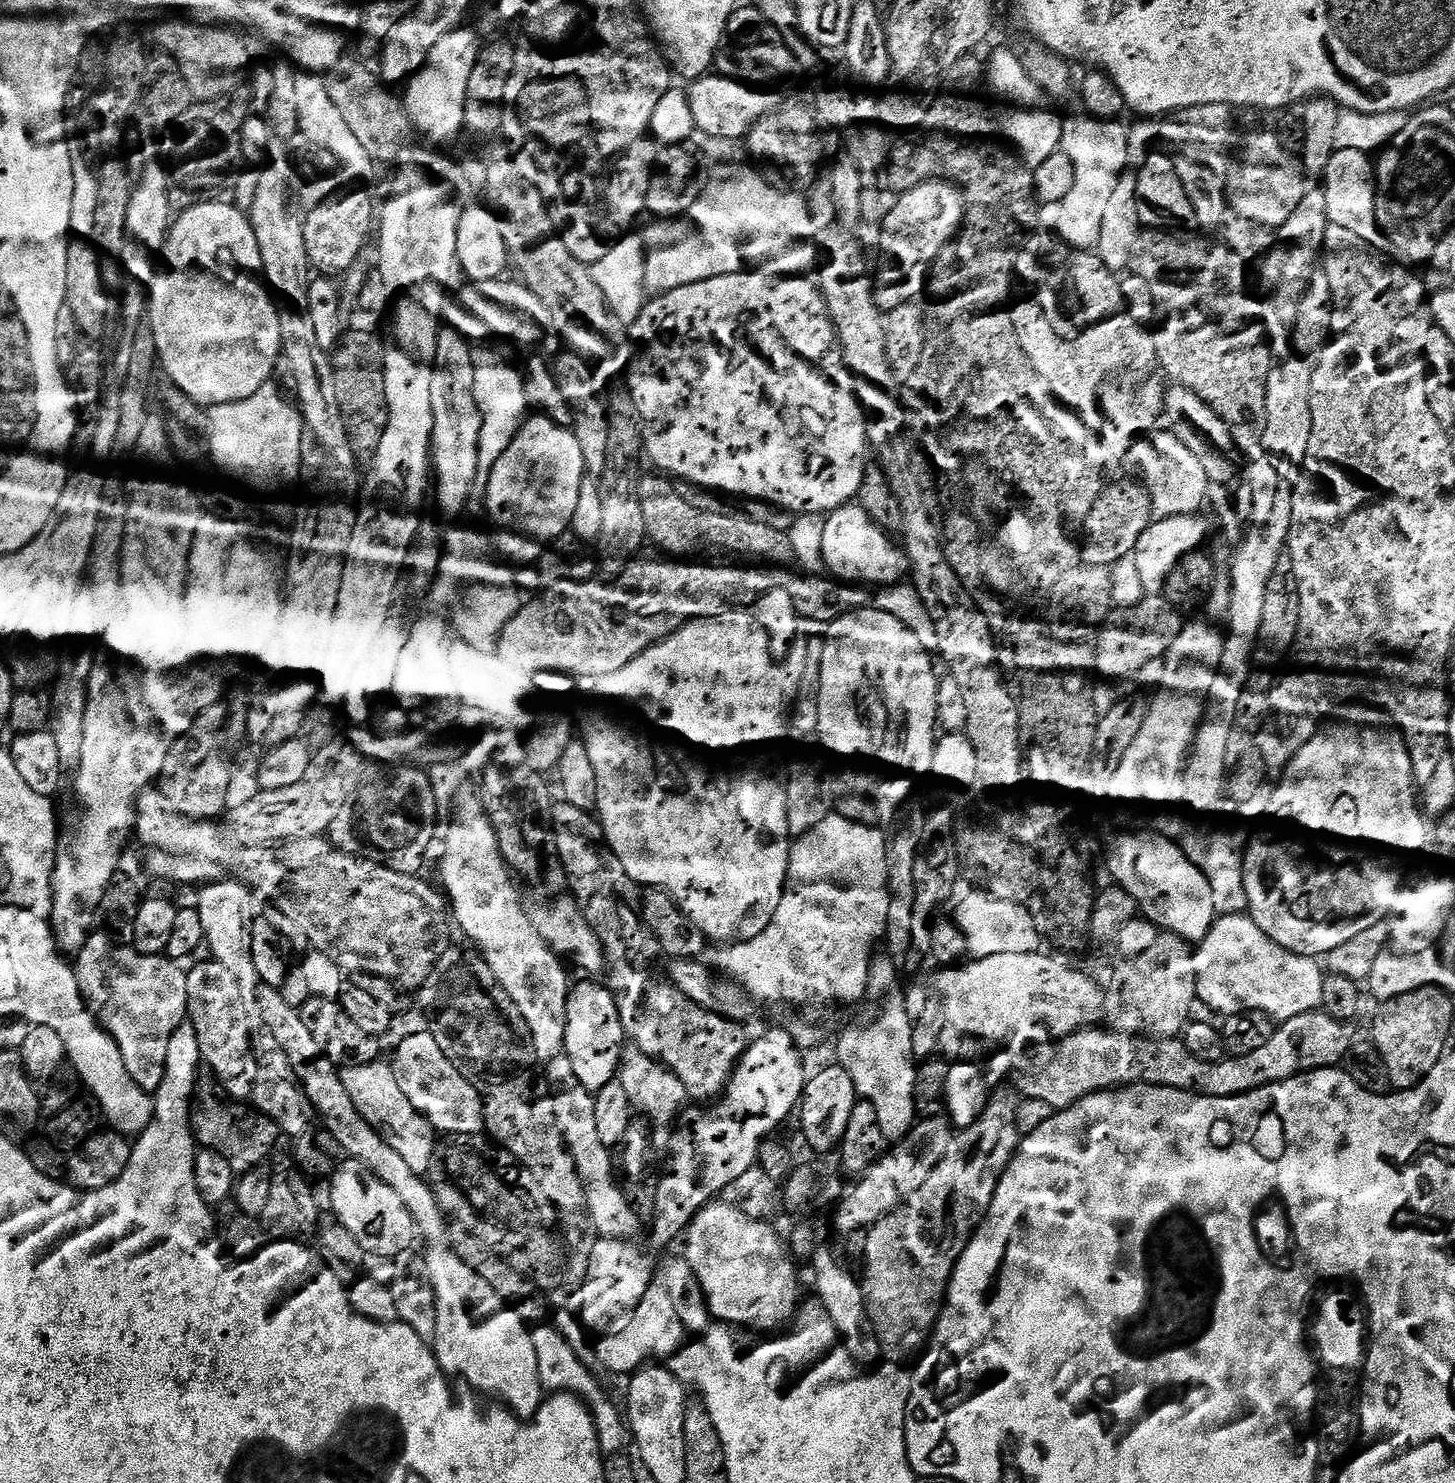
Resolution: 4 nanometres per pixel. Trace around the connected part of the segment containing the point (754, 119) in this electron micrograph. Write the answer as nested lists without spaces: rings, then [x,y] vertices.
[[[705,74],[698,80],[691,81],[687,85],[686,93],[690,111],[693,115],[695,131],[697,133],[705,132],[708,136],[713,136],[716,140],[736,140],[747,137],[749,128],[753,124],[759,122],[766,114],[781,107],[782,100],[779,100],[772,92],[763,92],[763,87],[753,86],[751,83],[745,82],[739,78],[731,76],[722,76],[719,74]]]

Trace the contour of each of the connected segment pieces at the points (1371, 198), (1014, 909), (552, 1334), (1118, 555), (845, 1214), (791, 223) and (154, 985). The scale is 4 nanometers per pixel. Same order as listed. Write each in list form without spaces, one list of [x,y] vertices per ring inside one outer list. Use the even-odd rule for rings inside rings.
[[[1337,148],[1332,153],[1322,177],[1322,187],[1326,194],[1326,214],[1329,224],[1337,224],[1346,230],[1354,230],[1358,238],[1366,243],[1379,245],[1381,221],[1376,218],[1376,181],[1374,160],[1362,150]]]
[[[968,890],[968,893],[961,898],[960,905],[957,906],[956,913],[954,913],[956,925],[968,936],[968,956],[981,960],[990,954],[1030,954],[1041,951],[1040,928],[1036,925],[1030,909],[1031,907],[1022,904],[994,898],[988,892]]]
[[[552,1326],[535,1329],[532,1332],[532,1341],[536,1344],[538,1356],[538,1374],[540,1375],[540,1387],[549,1393],[571,1392],[583,1398],[589,1409],[594,1413],[596,1421],[596,1433],[600,1439],[600,1450],[604,1454],[620,1454],[625,1451],[624,1443],[629,1443],[630,1429],[625,1417],[612,1405],[612,1400],[600,1389],[600,1384],[595,1380],[593,1369],[588,1368],[574,1354],[574,1350],[568,1345],[564,1337]]]
[[[1120,480],[1117,484],[1109,483],[1094,502],[1090,514],[1086,514],[1086,522],[1082,529],[1083,563],[1108,568],[1129,559],[1135,553],[1138,538],[1153,522],[1154,513],[1147,488],[1143,483],[1132,480]]]
[[[946,1114],[923,1117],[915,1127],[897,1141],[888,1151],[885,1151],[863,1176],[858,1186],[839,1201],[841,1202],[834,1224],[839,1235],[845,1236],[854,1230],[869,1228],[886,1214],[893,1212],[905,1198],[926,1182],[924,1170],[930,1162],[945,1156],[954,1135],[954,1125],[951,1117]],[[893,1148],[893,1149],[892,1149]],[[847,1196],[847,1197],[846,1197]]]
[[[724,166],[714,170],[698,202],[684,216],[652,224],[642,235],[646,245],[646,287],[654,294],[672,292],[682,285],[721,277],[722,274],[768,266],[764,264],[774,265],[775,275],[802,276],[810,269],[813,271],[819,259],[807,199],[801,193],[773,187],[757,169],[746,166]]]
[[[93,931],[75,957],[78,986],[88,1011],[119,1046],[130,1078],[143,1092],[154,1094],[166,1074],[170,1040],[188,1015],[188,973],[167,955],[143,956],[131,947],[119,948],[105,932]]]

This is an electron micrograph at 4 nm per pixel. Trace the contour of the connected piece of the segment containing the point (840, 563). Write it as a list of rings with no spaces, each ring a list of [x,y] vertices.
[[[859,503],[844,504],[827,513],[821,535],[822,564],[833,577],[844,582],[859,582],[864,586],[880,584],[892,586],[909,575],[907,551],[902,550],[887,536],[885,529]]]

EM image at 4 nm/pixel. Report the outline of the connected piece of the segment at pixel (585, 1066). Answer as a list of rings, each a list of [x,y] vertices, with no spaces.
[[[603,983],[600,984],[571,985],[566,1006],[563,1050],[580,1085],[593,1094],[601,1092],[617,1079],[626,1051],[626,1035],[619,1020],[616,999]]]

